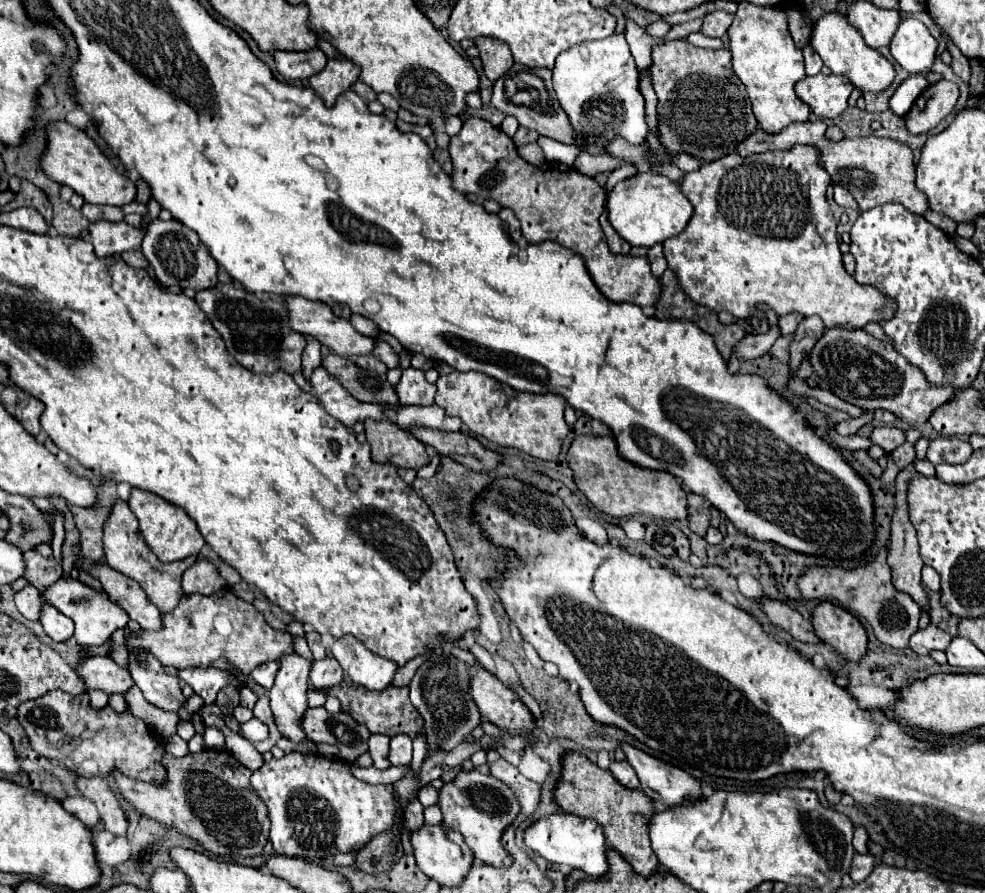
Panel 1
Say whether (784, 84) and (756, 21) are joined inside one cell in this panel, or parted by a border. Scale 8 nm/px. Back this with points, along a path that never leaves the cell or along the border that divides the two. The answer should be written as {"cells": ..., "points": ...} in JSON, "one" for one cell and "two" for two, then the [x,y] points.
{"cells":"one","points":[[782,71]]}

